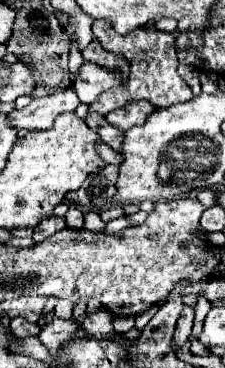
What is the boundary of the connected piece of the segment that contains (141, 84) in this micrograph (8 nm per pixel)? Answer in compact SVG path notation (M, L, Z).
M95 19L93 21L93 35L101 41L101 45L107 51L129 59L131 71L129 71L129 81L123 87L109 89L109 91L101 93L101 97L89 107L91 111L107 115L107 113L121 109L133 101L149 101L155 107L169 107L173 103L183 103L187 99L193 99L191 87L177 75L179 59L177 59L177 47L175 47L173 33L163 33L151 25L151 27L139 27L123 37L105 19Z

